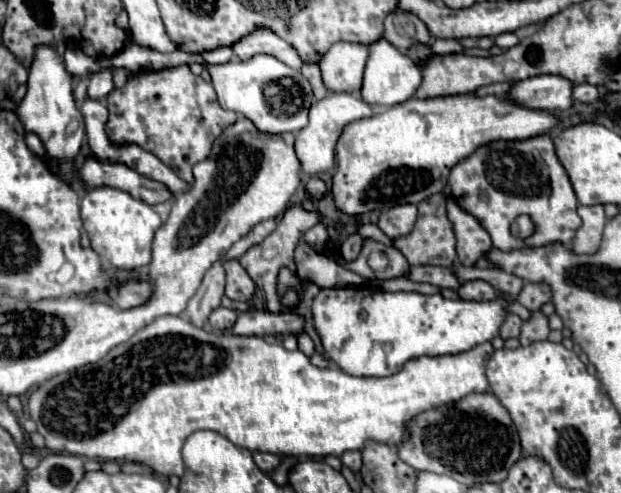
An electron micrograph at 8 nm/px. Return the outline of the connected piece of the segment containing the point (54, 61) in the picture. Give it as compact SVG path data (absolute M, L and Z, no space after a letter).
M38 45L28 69L28 93L16 109L26 131L36 133L46 147L46 161L58 159L58 171L64 181L72 181L72 159L78 155L84 139L84 119L74 101L74 77L66 71L62 55L48 45Z

